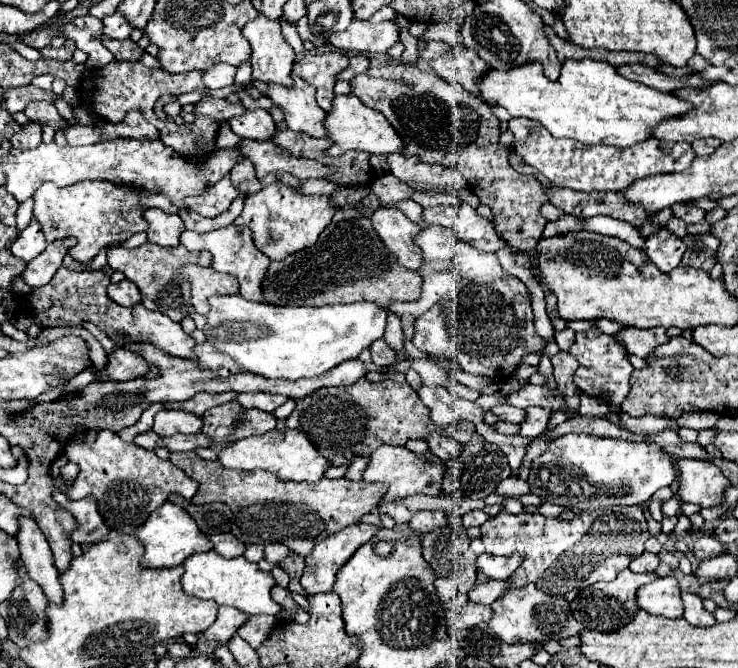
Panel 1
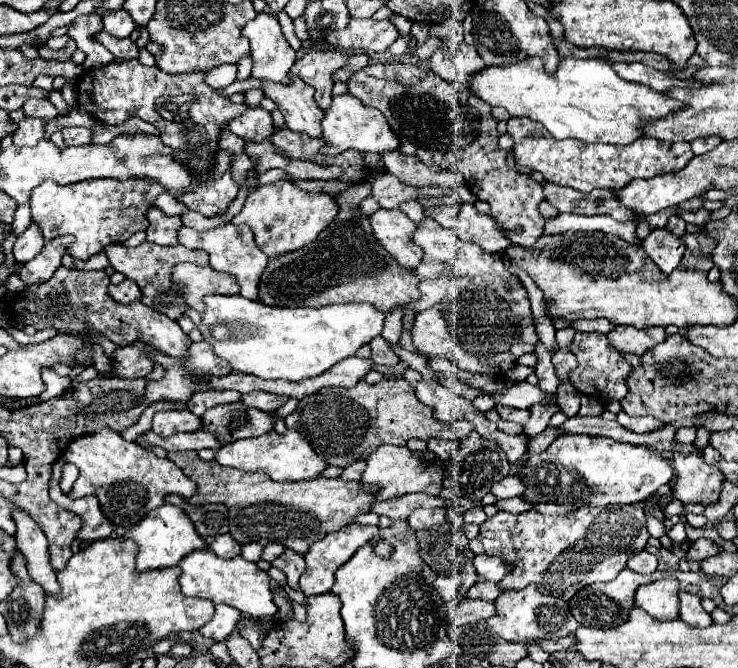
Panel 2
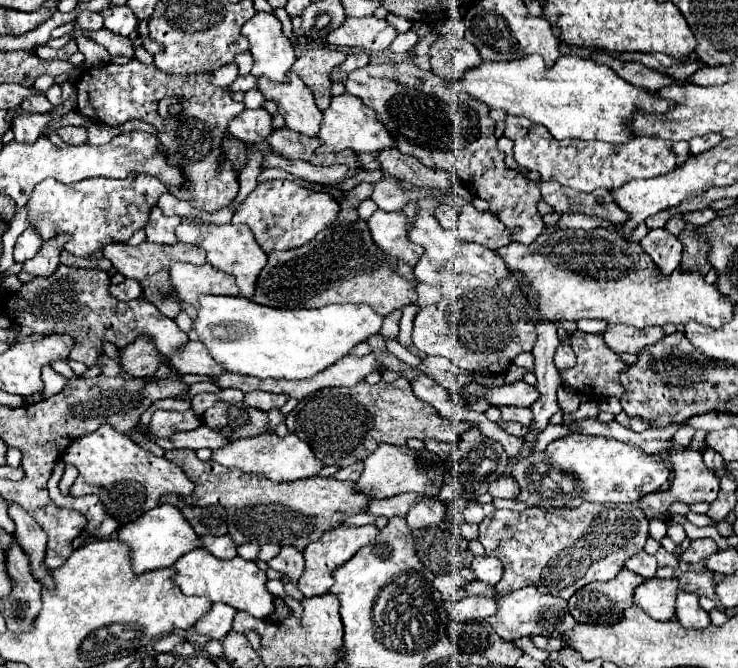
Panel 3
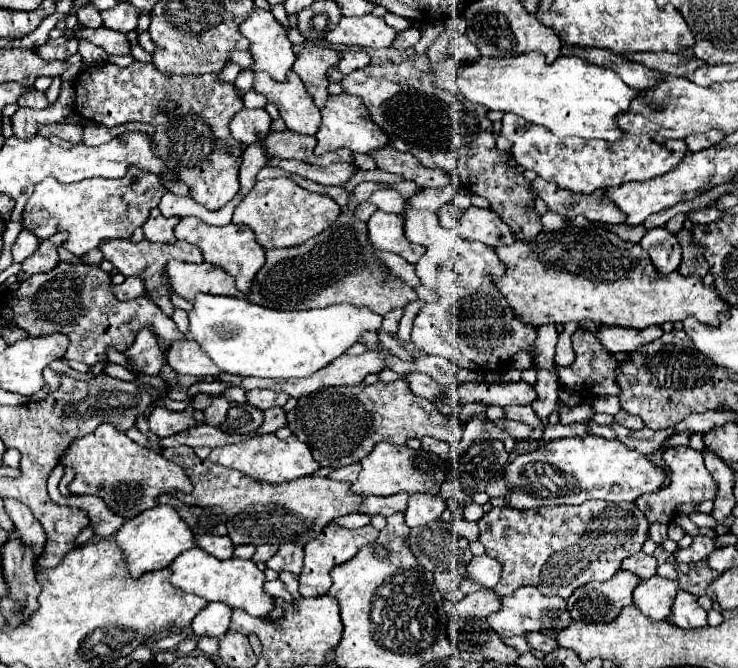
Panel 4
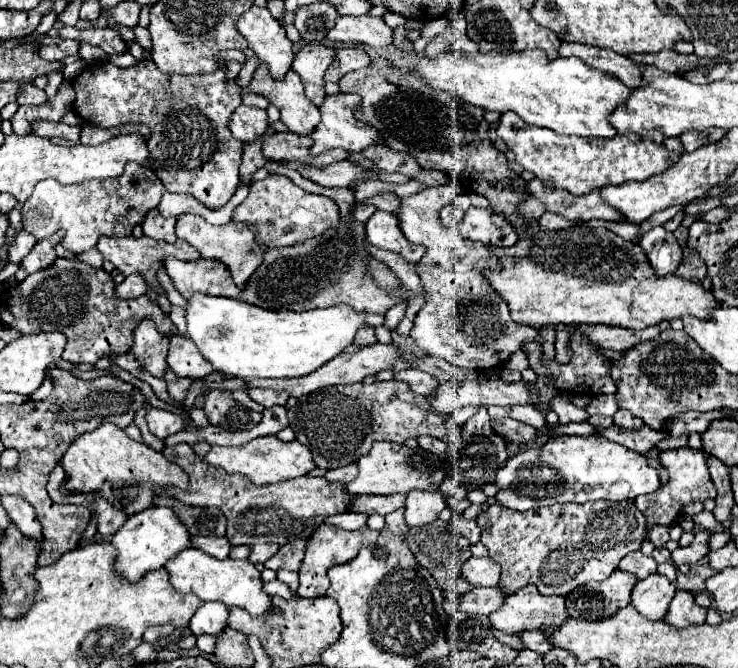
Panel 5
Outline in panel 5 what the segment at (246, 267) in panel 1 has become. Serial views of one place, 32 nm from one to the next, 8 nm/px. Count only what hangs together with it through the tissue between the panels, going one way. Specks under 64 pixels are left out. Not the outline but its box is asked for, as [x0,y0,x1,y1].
[176,214,264,288]

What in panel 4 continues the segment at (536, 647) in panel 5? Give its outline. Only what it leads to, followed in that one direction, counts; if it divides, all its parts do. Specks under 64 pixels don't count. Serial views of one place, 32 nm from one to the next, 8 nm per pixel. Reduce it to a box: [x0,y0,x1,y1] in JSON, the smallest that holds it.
[526,632,556,652]

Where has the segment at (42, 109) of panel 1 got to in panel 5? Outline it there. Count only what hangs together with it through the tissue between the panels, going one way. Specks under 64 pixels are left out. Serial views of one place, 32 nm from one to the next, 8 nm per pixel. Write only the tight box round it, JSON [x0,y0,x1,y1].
[18,82,46,104]

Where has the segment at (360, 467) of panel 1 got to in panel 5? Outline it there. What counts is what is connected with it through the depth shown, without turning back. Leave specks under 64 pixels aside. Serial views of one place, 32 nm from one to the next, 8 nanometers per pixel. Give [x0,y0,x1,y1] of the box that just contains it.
[324,464,356,484]

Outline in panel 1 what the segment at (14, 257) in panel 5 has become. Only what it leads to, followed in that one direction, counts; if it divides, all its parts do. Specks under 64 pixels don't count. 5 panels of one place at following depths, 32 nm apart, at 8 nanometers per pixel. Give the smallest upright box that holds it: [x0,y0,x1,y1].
[10,220,46,262]

